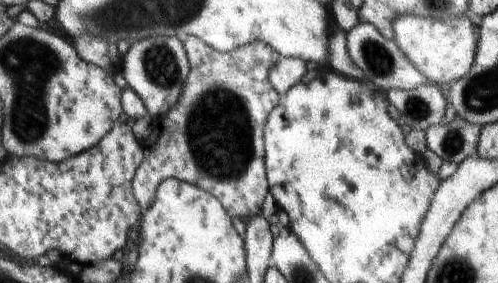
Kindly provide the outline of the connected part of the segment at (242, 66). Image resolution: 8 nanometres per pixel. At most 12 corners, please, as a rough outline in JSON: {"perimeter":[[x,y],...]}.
{"perimeter":[[192,35],[176,105],[140,140],[144,214],[160,183],[261,214],[263,130],[280,103],[263,41]]}

